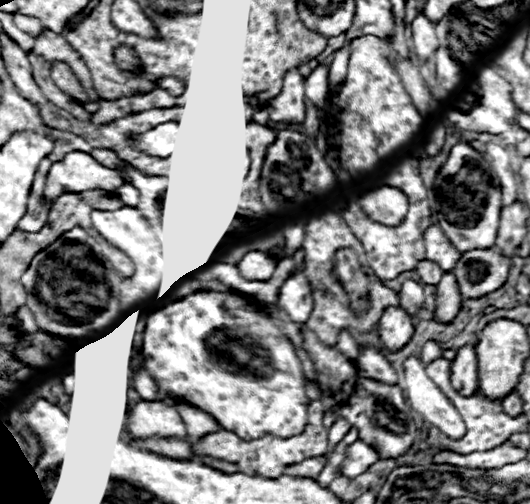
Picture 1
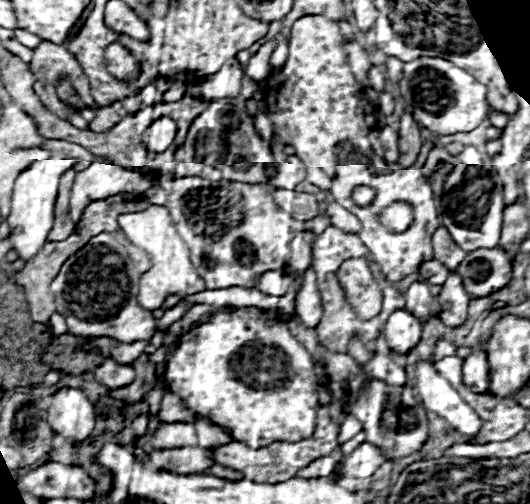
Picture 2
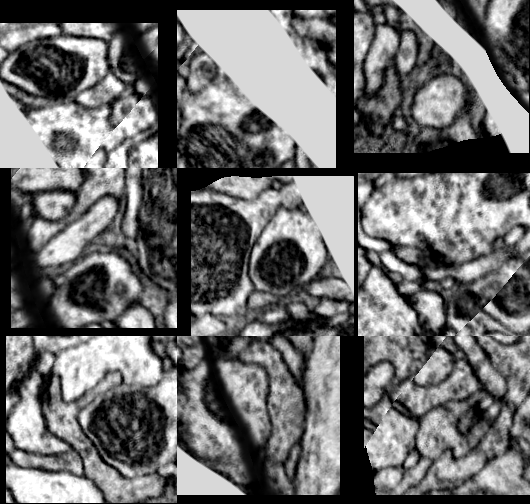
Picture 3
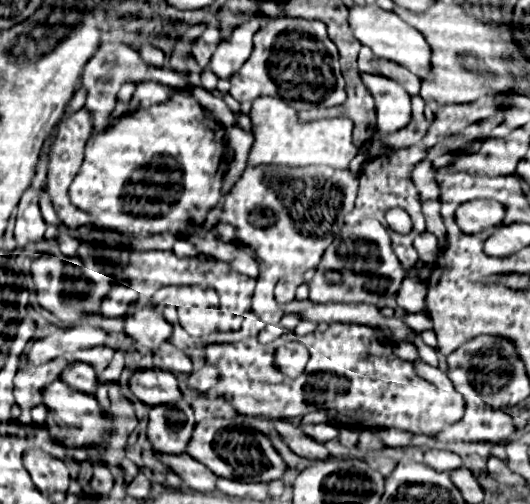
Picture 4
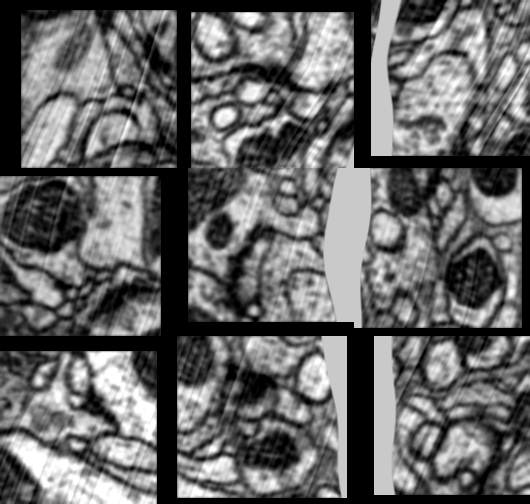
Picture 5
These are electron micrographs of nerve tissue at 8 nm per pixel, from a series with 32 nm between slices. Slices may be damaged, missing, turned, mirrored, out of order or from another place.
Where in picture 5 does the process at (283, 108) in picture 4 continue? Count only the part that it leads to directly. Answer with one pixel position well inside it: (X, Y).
(116, 234)

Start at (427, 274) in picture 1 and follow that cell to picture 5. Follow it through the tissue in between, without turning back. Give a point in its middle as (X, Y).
(404, 307)

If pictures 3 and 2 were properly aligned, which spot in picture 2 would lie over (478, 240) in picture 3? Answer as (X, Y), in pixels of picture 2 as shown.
(292, 133)

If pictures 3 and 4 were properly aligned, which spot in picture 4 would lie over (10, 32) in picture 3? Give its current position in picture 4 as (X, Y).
(263, 502)

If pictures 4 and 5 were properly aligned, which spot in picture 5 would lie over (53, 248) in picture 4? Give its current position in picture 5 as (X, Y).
(246, 444)

